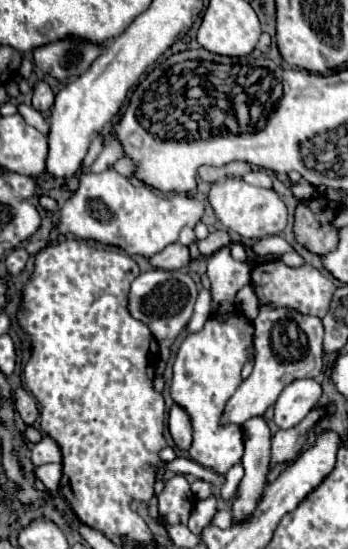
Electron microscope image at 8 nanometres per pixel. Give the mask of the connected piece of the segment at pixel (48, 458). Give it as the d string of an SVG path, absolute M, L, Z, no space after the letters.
M43 437L31 449L31 461L39 467L45 463L61 463L61 449L51 437Z

